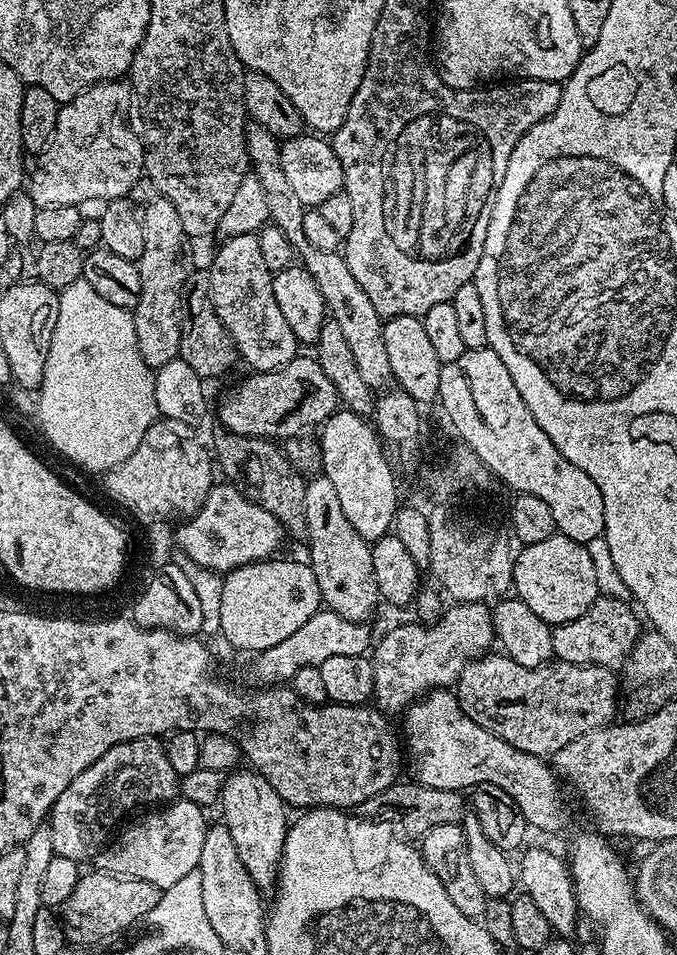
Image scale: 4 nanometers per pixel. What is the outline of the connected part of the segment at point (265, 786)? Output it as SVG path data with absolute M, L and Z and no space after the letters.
M232 770L225 775L224 786L220 790L218 804L224 807L222 823L226 830L230 830L230 838L234 838L234 846L238 849L238 858L242 858L242 866L246 866L257 888L272 890L278 883L284 839L290 827L289 809L278 790L274 790L262 774L254 770L238 771Z

